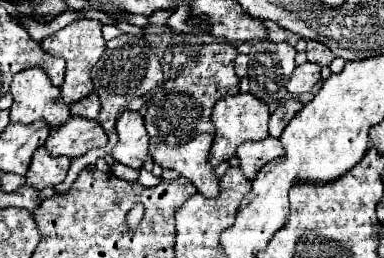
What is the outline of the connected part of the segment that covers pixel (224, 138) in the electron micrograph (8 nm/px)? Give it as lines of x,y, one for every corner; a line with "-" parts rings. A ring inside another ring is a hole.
236,94
236,96
224,96
222,100
216,102
214,112
212,112
212,122
216,126
216,138
210,150
210,164
218,166
226,160
230,160
236,152
236,148
246,142
246,140
262,140
268,136
268,118
270,110
264,102
254,98
252,94

